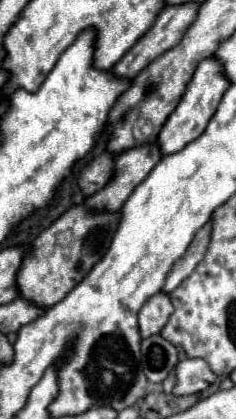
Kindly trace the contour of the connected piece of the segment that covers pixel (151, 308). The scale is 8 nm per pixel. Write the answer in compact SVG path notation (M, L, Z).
M156 293L146 301L146 305L138 313L138 323L140 323L140 335L150 337L154 333L160 333L160 329L166 325L168 317L172 315L174 307L170 301L168 293Z

